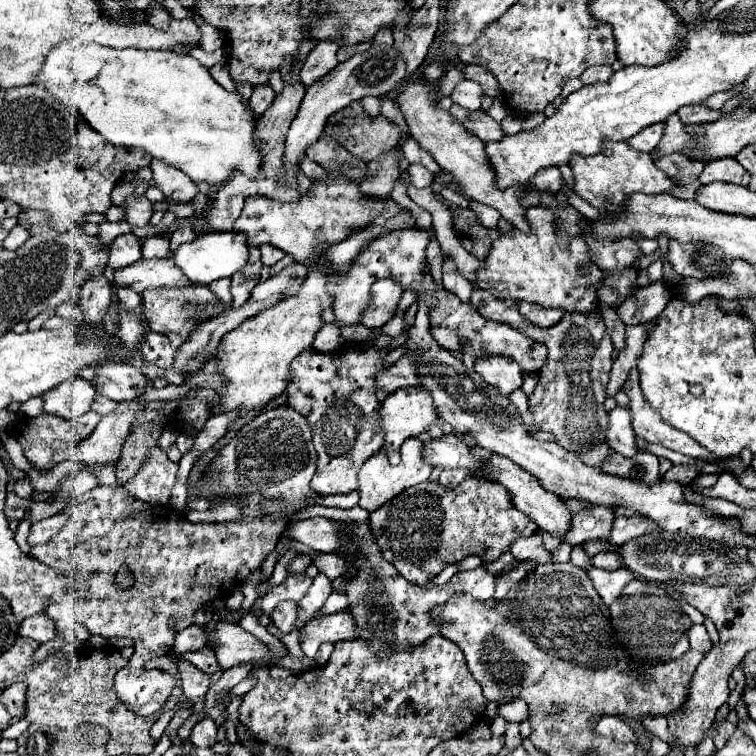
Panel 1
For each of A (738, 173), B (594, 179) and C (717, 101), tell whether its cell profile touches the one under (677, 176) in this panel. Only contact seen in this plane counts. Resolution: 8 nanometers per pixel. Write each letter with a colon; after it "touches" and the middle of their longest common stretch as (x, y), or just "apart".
A: touches (699, 174)
B: touches (665, 174)
C: apart

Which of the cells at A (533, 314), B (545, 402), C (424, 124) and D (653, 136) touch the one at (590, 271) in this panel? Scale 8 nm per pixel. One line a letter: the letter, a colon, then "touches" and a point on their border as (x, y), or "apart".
A: touches (542, 306)
B: touches (496, 296)
C: touches (528, 225)
D: apart

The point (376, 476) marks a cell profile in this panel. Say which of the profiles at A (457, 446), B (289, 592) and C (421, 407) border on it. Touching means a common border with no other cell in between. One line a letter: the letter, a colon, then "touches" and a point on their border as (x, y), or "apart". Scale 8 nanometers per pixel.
A: touches (422, 457)
B: apart
C: touches (400, 452)

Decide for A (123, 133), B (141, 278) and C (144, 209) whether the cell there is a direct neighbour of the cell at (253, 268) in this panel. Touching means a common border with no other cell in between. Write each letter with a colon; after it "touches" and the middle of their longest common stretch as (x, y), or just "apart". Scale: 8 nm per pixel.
A: apart
B: apart
C: apart

